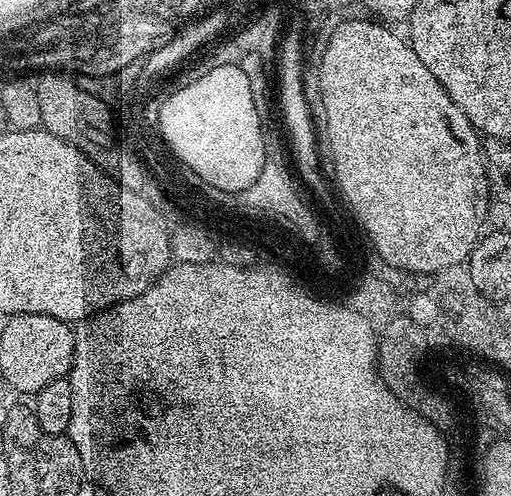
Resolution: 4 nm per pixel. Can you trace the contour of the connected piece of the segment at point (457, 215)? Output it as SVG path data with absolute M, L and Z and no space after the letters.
M381 21L374 26L369 26L367 23L349 23L349 26L345 27L339 25L327 41L320 66L319 89L322 90L324 109L327 112L327 136L331 139L334 167L339 170L345 191L348 191L349 199L353 200L357 211L361 212L362 219L365 219L366 226L369 226L369 231L377 241L377 247L382 249L389 260L417 270L432 270L434 267L444 266L453 269L464 264L486 230L485 214L489 211L491 196L489 178L485 173L483 139L477 128L471 125L463 109L459 109L459 105L451 101L447 89L443 89L443 85L435 81L435 73L431 73L431 69L427 69L427 65L419 61L419 57L408 42L384 26L388 27Z

